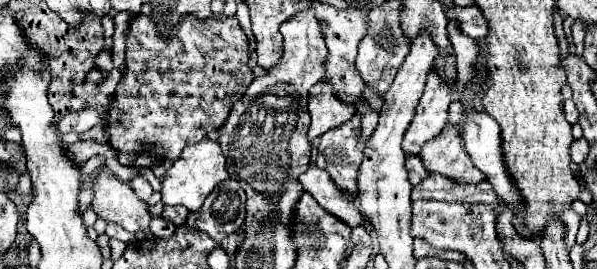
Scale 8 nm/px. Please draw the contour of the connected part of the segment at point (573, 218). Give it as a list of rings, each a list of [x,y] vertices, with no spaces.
[[[568,209],[568,211],[564,211],[561,219],[566,225],[565,242],[567,242],[567,249],[570,250],[576,243],[576,235],[580,226],[581,217],[574,210]]]

